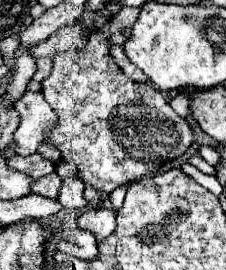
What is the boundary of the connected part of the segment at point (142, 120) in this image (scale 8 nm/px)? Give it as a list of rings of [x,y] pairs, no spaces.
[[[91,32],[85,48],[81,48],[81,50],[63,52],[63,56],[55,56],[55,58],[53,58],[53,72],[51,72],[49,78],[45,78],[45,80],[41,82],[41,86],[43,86],[43,96],[45,96],[45,100],[49,102],[49,106],[53,108],[53,112],[55,112],[55,116],[57,116],[55,126],[53,126],[51,130],[47,130],[45,142],[51,144],[51,146],[55,146],[55,148],[59,148],[65,162],[77,166],[77,170],[81,172],[81,178],[83,178],[85,184],[91,184],[91,186],[95,186],[97,190],[103,190],[105,194],[111,194],[111,192],[113,192],[115,188],[119,188],[119,186],[125,186],[125,184],[137,182],[137,180],[141,180],[141,178],[145,178],[145,176],[157,174],[167,162],[183,156],[183,154],[189,150],[189,146],[193,144],[193,132],[191,132],[189,122],[187,122],[185,118],[181,118],[181,116],[169,106],[169,102],[165,100],[165,96],[163,96],[161,92],[157,92],[157,90],[153,90],[153,88],[147,86],[147,84],[137,84],[137,82],[129,80],[129,78],[121,72],[121,68],[117,66],[117,62],[113,60],[113,56],[111,56],[111,52],[109,52],[109,46],[105,44],[103,32]]]

